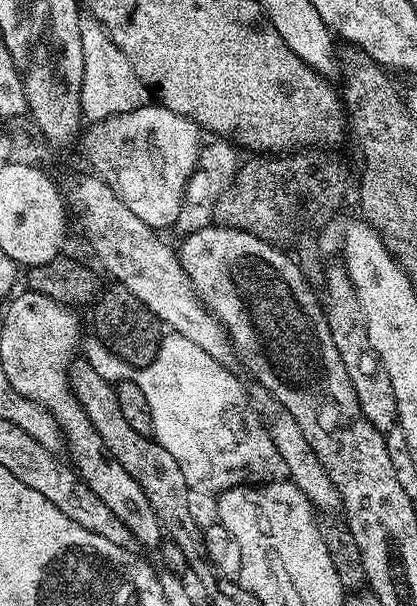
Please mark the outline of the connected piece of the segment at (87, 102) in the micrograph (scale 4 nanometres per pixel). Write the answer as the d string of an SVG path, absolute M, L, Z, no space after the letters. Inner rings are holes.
M80 18L81 49L85 57L85 69L81 81L81 105L83 115L88 120L96 121L126 111L141 109L149 103L149 92L137 77L129 57L121 53L119 46L111 40L109 33L96 19Z

